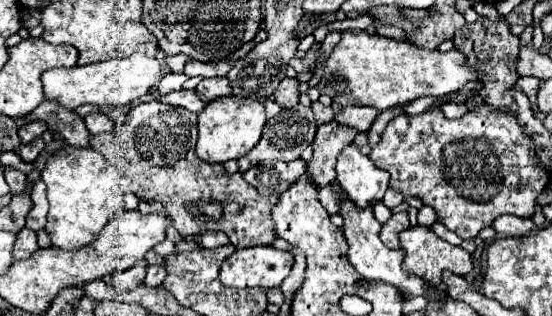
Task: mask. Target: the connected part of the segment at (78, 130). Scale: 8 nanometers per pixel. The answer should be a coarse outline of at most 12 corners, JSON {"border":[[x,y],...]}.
{"border":[[44,100],[20,124],[44,120],[66,144],[90,146],[82,116]]}

